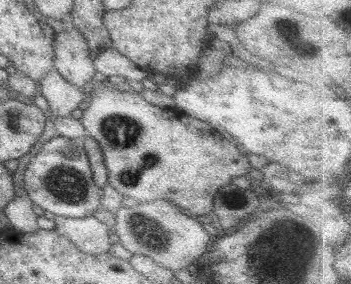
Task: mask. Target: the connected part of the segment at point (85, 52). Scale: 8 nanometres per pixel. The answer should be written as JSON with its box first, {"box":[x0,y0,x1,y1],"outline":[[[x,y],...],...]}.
{"box":[53,25,94,89],"outline":[[[67,25],[67,31],[53,36],[55,71],[74,87],[82,89],[94,75],[88,44],[78,29]]]}

